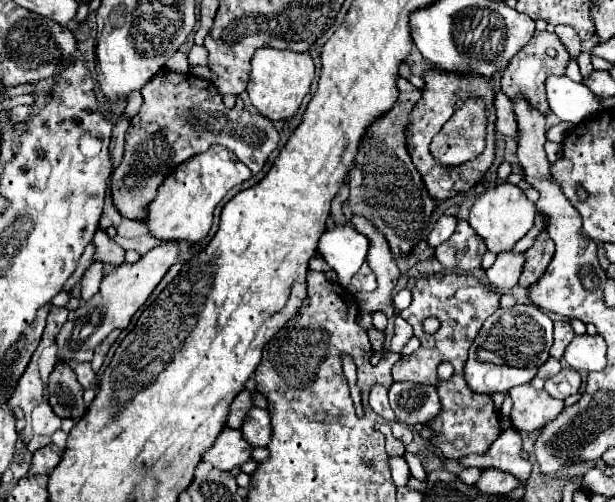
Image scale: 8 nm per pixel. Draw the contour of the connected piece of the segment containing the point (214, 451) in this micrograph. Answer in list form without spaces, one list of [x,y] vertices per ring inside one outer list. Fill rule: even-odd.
[[[224,428],[216,442],[202,454],[202,460],[218,470],[232,470],[250,460],[250,444],[242,440],[242,432]]]

